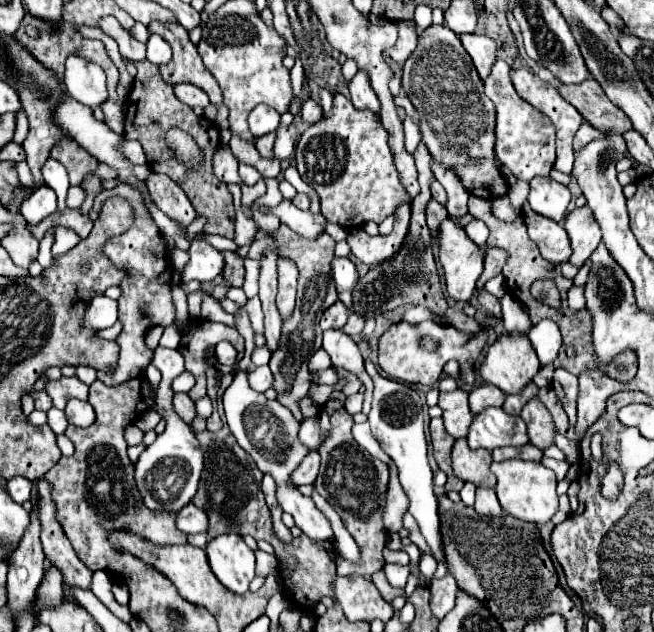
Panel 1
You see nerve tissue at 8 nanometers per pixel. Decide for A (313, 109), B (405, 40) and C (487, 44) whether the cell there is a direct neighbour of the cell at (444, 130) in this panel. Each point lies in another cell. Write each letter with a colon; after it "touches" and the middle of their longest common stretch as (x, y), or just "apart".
A: apart
B: touches (412, 52)
C: touches (470, 58)

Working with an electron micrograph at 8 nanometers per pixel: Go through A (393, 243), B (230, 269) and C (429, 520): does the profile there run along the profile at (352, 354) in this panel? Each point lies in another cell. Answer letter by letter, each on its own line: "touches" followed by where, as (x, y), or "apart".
A: apart
B: apart
C: touches (371, 381)

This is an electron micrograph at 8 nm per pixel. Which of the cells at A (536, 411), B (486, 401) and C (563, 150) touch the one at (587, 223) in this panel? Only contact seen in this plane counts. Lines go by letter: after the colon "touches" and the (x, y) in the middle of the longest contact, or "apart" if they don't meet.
A: apart
B: apart
C: apart

